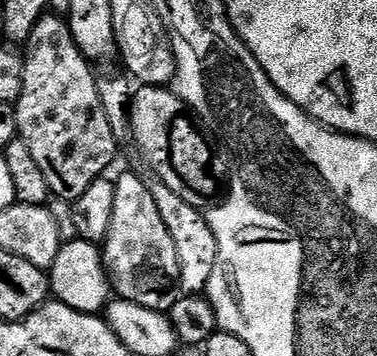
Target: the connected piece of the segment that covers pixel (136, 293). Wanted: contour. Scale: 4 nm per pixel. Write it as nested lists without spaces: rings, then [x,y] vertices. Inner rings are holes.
[[[125,173],[115,181],[115,211],[111,227],[103,242],[105,268],[111,289],[122,301],[139,303],[151,311],[168,314],[179,298],[179,255],[175,255],[175,239],[155,207],[148,184],[133,173]]]

